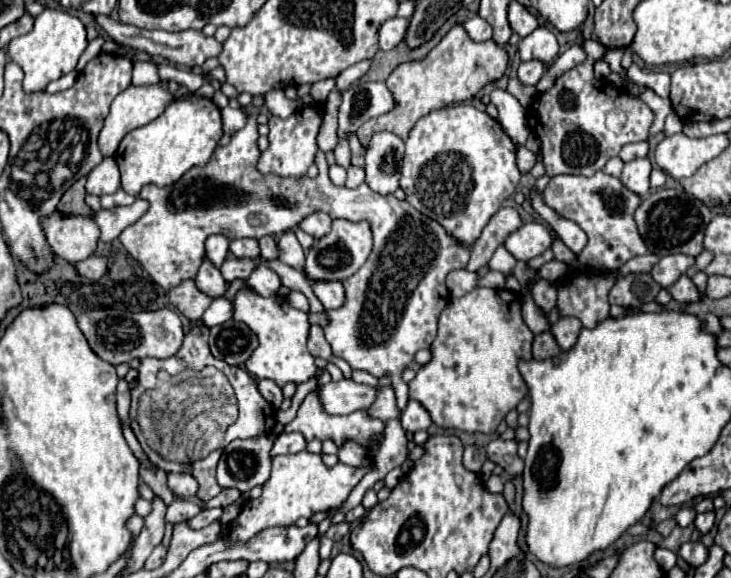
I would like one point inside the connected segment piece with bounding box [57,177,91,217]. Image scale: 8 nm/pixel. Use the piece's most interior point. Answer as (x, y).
(72, 202)

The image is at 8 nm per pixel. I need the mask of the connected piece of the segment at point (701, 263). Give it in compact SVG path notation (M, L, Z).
M705 249L705 251L703 251L699 257L697 257L697 263L695 263L695 265L693 265L693 267L687 271L687 275L691 277L691 275L695 275L697 271L705 271L705 267L711 263L711 259L713 259L713 253Z

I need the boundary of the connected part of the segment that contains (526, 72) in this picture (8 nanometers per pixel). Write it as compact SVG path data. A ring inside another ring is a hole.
M523 61L519 65L517 75L519 75L521 83L525 83L525 85L537 85L539 79L541 79L541 75L543 75L543 71L545 71L543 61Z

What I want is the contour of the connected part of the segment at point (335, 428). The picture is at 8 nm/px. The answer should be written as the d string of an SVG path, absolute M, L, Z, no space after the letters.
M309 393L301 407L297 417L285 425L285 431L299 431L305 435L307 441L311 439L333 439L337 445L341 445L347 439L357 441L359 445L367 447L369 437L383 433L383 421L367 417L367 411L355 411L345 417L333 417L327 415L321 409L321 403L315 393Z

